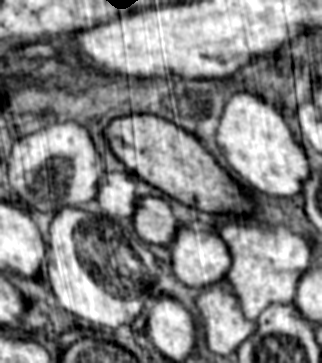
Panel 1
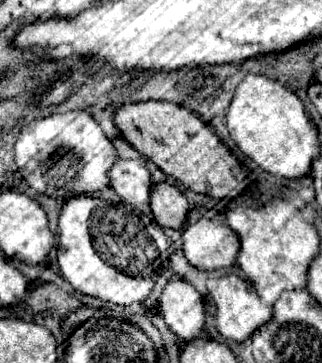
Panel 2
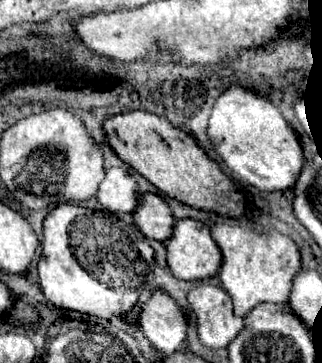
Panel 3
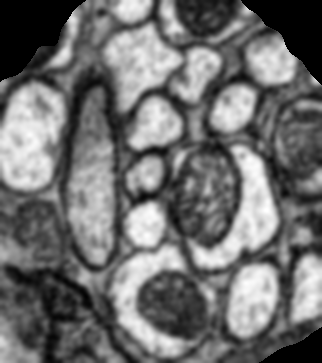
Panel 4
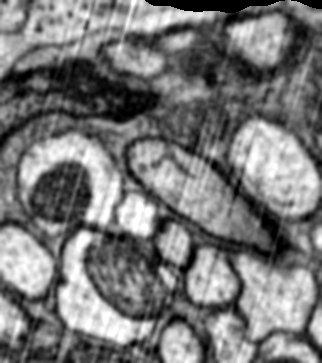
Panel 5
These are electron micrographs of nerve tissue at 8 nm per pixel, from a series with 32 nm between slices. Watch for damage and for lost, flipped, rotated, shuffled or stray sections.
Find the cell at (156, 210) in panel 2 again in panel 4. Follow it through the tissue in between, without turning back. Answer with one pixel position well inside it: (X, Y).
(146, 175)

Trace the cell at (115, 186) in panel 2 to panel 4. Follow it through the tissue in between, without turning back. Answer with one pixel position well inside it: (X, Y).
(144, 225)

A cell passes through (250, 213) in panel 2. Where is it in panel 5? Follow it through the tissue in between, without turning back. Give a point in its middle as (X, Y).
(273, 298)

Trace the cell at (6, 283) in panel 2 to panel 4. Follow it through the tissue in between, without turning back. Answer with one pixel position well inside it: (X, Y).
(313, 279)

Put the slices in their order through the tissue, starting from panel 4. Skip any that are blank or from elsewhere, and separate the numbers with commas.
4, 5, 3, 1, 2

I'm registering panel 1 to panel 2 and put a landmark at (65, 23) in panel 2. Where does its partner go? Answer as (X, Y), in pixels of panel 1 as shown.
(50, 43)

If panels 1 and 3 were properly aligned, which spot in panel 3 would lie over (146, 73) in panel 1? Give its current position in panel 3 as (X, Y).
(137, 65)

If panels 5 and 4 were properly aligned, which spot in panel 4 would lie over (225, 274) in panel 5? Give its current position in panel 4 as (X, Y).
(142, 116)

